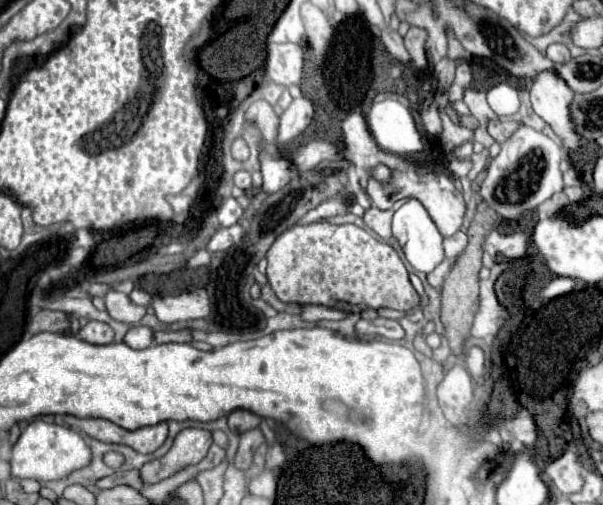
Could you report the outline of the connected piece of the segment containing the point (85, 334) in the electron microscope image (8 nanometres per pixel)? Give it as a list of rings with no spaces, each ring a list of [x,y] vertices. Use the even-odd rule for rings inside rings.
[[[87,322],[79,330],[79,336],[89,344],[111,344],[113,342],[113,330],[105,322]]]

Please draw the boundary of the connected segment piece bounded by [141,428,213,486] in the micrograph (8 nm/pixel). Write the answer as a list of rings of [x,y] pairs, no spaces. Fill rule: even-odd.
[[[201,428],[181,430],[177,434],[171,450],[163,458],[151,460],[141,468],[143,484],[145,486],[157,484],[191,464],[199,464],[207,456],[207,450],[211,444],[213,444],[211,432],[207,432],[207,430],[201,430]]]

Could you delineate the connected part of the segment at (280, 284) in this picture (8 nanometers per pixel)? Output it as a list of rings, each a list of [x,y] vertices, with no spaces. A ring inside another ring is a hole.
[[[313,222],[307,226],[295,224],[283,232],[267,252],[267,278],[281,302],[297,304],[323,304],[331,308],[341,308],[345,312],[361,312],[365,308],[395,308],[395,310],[413,310],[419,306],[421,298],[409,280],[409,272],[399,258],[397,250],[387,242],[373,238],[367,230],[355,224],[335,226],[329,222]]]

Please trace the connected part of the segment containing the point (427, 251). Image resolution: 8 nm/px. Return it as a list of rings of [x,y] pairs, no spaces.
[[[415,198],[407,200],[393,214],[393,236],[399,240],[405,258],[417,272],[429,274],[439,262],[443,262],[443,236],[423,204]]]

